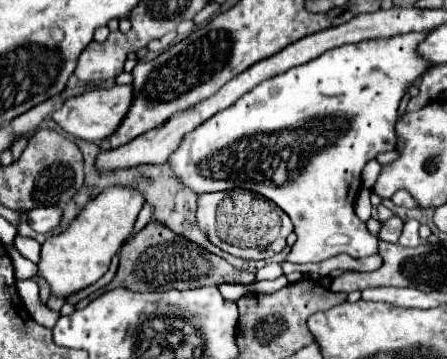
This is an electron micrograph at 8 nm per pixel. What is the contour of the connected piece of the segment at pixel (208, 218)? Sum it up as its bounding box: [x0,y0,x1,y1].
[196,189,292,259]

